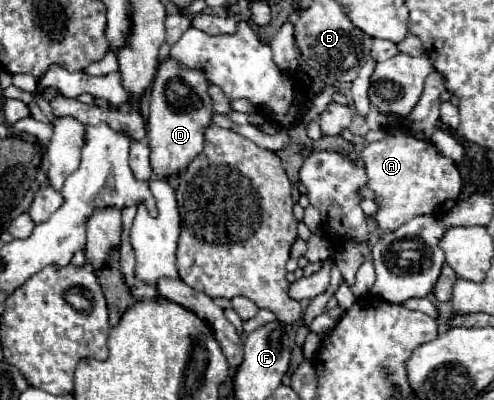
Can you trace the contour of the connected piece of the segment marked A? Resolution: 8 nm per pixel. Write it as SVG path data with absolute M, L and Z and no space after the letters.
M391 128L389 136L385 140L367 144L361 152L361 160L363 160L365 172L367 172L367 188L375 194L375 202L379 206L379 210L371 216L371 220L381 234L389 234L389 232L397 230L399 226L403 226L405 222L409 222L415 216L423 216L423 214L439 216L441 210L451 210L457 204L459 194L463 190L463 180L461 180L461 174L459 174L455 162L451 158L439 154L431 142L417 140L403 128Z

